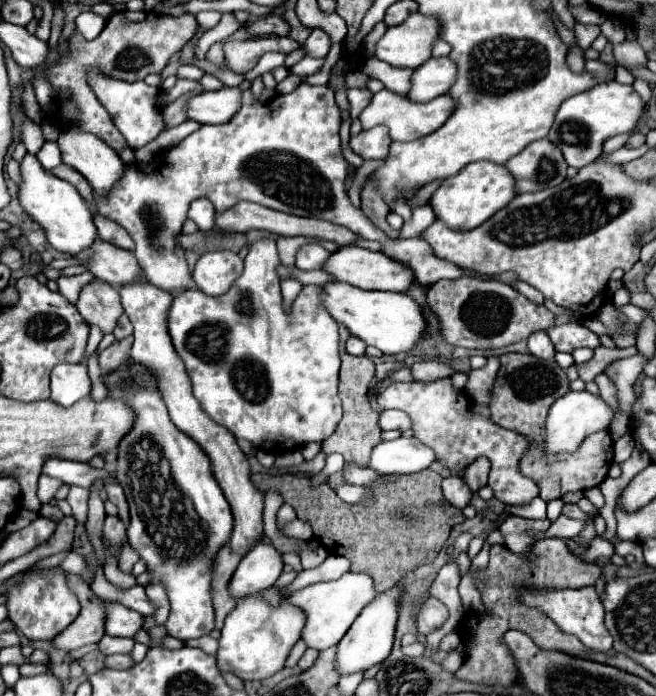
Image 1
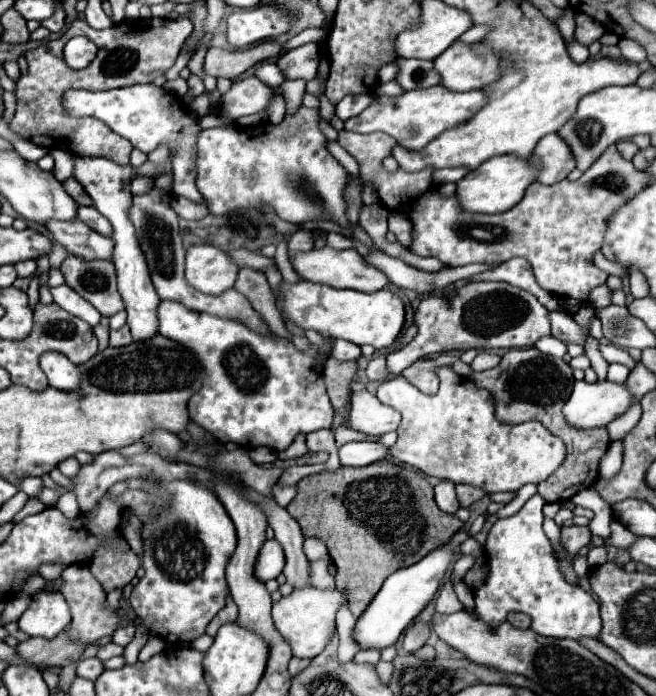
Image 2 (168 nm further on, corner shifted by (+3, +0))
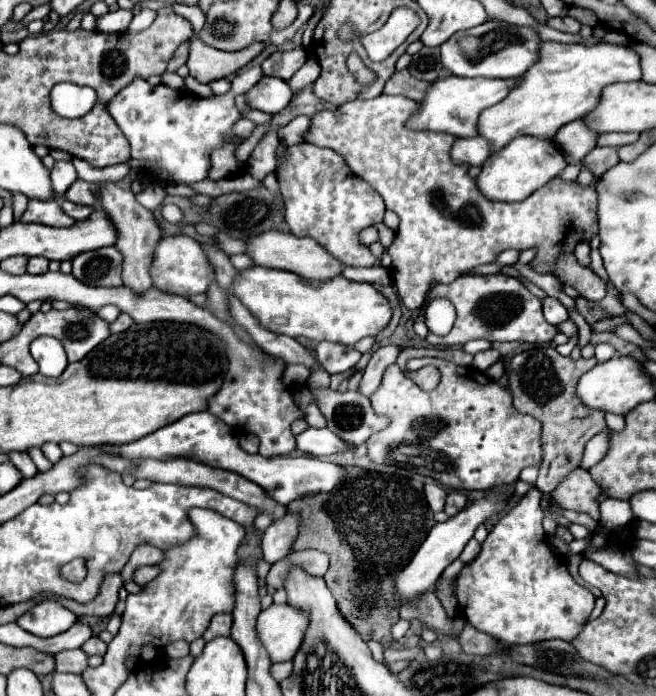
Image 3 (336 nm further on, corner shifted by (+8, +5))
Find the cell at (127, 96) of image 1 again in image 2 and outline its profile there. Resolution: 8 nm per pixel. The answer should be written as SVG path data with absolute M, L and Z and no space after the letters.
M141 83L141 85L97 92L70 89L65 92L65 109L71 115L91 115L101 119L107 127L111 127L115 133L131 141L131 145L143 153L151 153L159 143L167 143L169 149L175 153L173 193L193 203L203 201L193 181L195 179L195 141L201 129L197 121L189 117L187 107L169 91L163 91L153 83Z

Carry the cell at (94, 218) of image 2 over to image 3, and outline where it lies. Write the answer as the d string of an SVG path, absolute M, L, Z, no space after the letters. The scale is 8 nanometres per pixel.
M62 200L62 210L70 218L74 218L74 220L86 220L92 214L92 208L90 206L80 206L80 204L74 204L70 200Z

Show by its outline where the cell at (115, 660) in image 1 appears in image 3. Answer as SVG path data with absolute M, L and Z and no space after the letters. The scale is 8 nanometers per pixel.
M78 648L78 650L68 650L60 652L54 656L56 660L56 670L58 672L76 672L82 674L84 668L88 666L88 656Z

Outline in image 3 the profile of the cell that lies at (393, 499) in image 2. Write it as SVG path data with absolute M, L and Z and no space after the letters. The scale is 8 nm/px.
M346 468L348 476L330 492L306 496L288 504L290 512L300 510L300 536L294 544L294 550L314 548L330 556L330 568L324 574L324 582L332 596L336 598L338 610L350 622L350 626L368 642L376 640L380 644L390 644L394 638L390 628L398 622L400 598L394 588L394 576L406 568L414 552L426 540L430 528L434 526L434 512L424 500L424 488L418 480L394 478L380 472L366 472L362 468Z

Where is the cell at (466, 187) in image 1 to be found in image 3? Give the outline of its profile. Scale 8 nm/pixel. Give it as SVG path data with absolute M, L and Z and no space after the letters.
M518 136L514 138L506 148L494 152L482 166L480 176L476 178L476 184L480 192L488 200L500 200L500 202L520 202L544 184L548 184L552 178L560 176L560 172L568 166L564 154L554 144L552 138L536 138L536 136Z

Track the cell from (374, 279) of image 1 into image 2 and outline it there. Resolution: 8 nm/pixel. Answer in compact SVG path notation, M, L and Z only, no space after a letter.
M321 247L321 249L313 249L311 253L295 253L295 257L291 257L291 263L293 263L293 269L303 279L315 281L315 283L325 283L331 287L345 287L345 289L355 289L355 291L363 291L363 293L373 293L373 291L381 291L389 285L389 279L383 275L383 271L369 265L355 249L335 251L331 247Z

